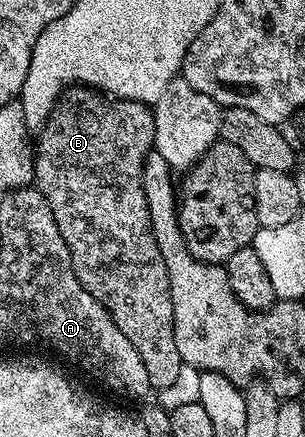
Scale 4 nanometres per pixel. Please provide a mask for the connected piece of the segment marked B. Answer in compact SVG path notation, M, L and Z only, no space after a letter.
M74 85L62 94L36 136L33 178L37 190L43 193L47 205L51 205L55 225L59 225L59 233L71 253L75 277L79 277L83 289L107 309L111 321L123 329L123 337L135 345L135 353L143 357L143 366L147 368L150 388L160 392L175 382L183 364L179 348L175 346L169 273L154 237L142 186L142 169L145 158L153 150L154 135L155 121L150 104L114 99L91 87Z

